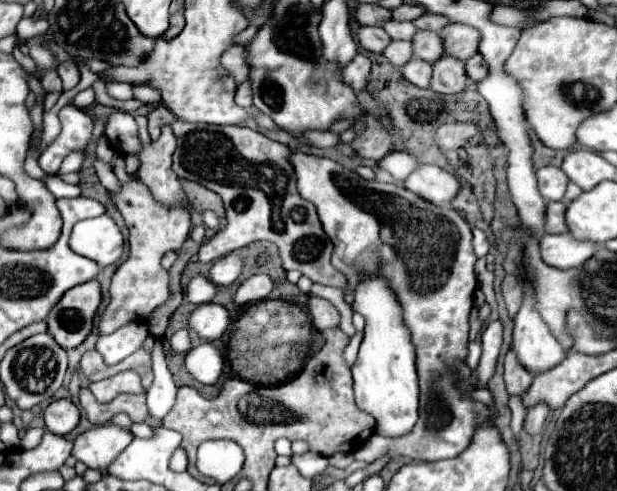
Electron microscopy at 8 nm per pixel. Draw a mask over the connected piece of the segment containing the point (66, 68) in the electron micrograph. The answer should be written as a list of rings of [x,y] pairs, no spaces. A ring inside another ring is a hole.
[[[64,63],[59,67],[58,73],[62,80],[63,91],[74,88],[81,79],[80,71],[74,63]]]

